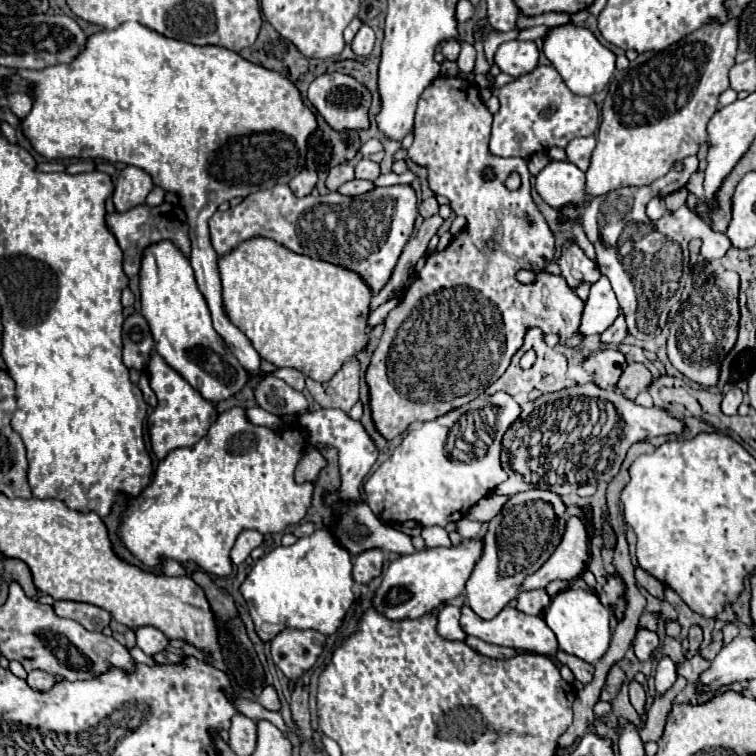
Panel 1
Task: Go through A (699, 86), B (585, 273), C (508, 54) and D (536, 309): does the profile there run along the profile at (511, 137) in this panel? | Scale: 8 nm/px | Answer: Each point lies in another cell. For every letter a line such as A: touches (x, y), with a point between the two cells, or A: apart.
A: touches (599, 121)
B: apart
C: touches (527, 73)
D: touches (500, 155)

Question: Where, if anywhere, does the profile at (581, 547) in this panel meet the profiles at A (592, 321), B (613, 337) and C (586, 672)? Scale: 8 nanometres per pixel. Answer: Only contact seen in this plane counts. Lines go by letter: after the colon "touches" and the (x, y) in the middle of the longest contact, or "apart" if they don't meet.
A: apart
B: apart
C: apart

